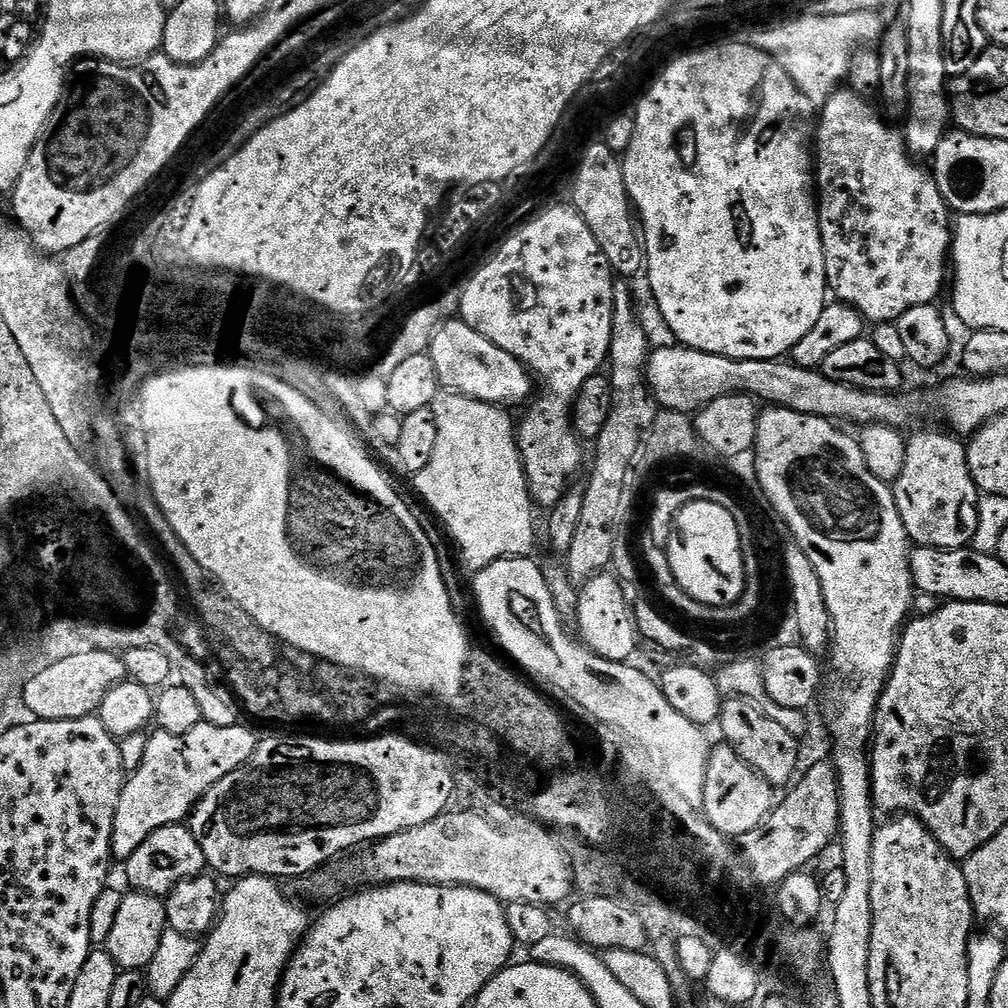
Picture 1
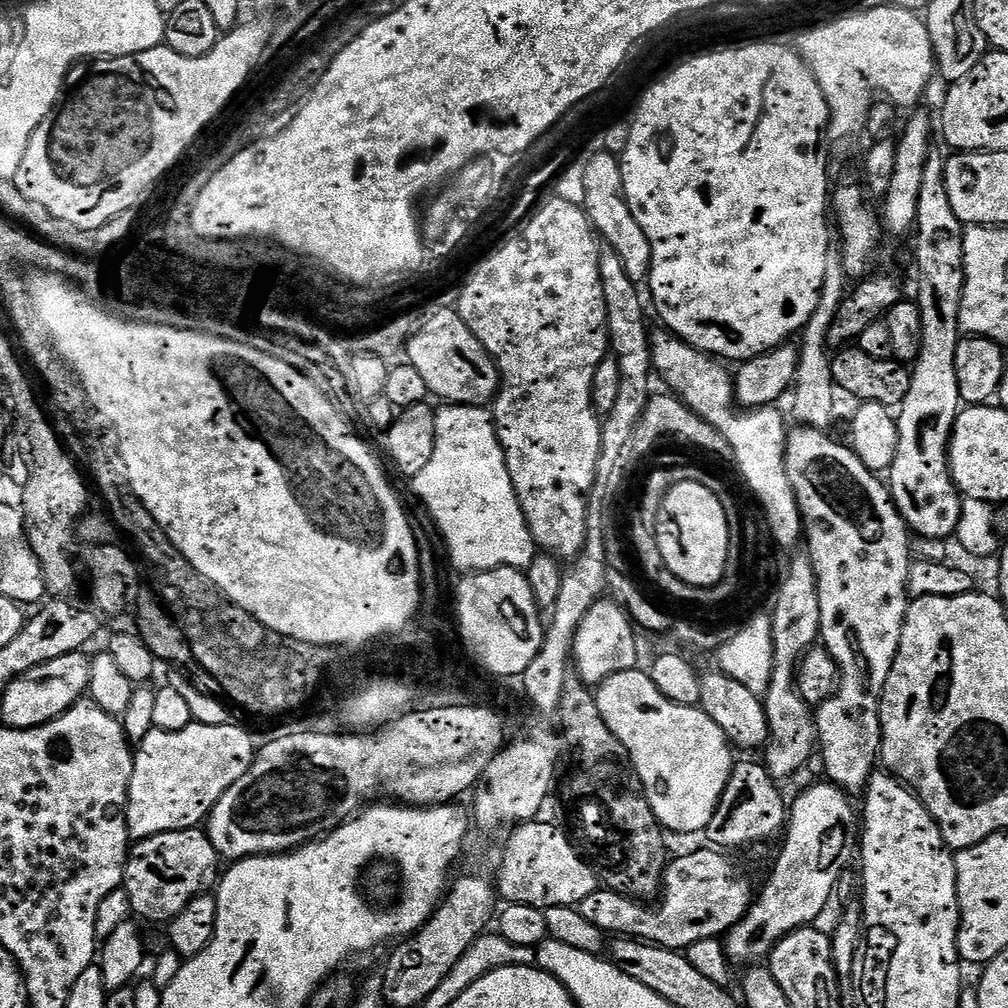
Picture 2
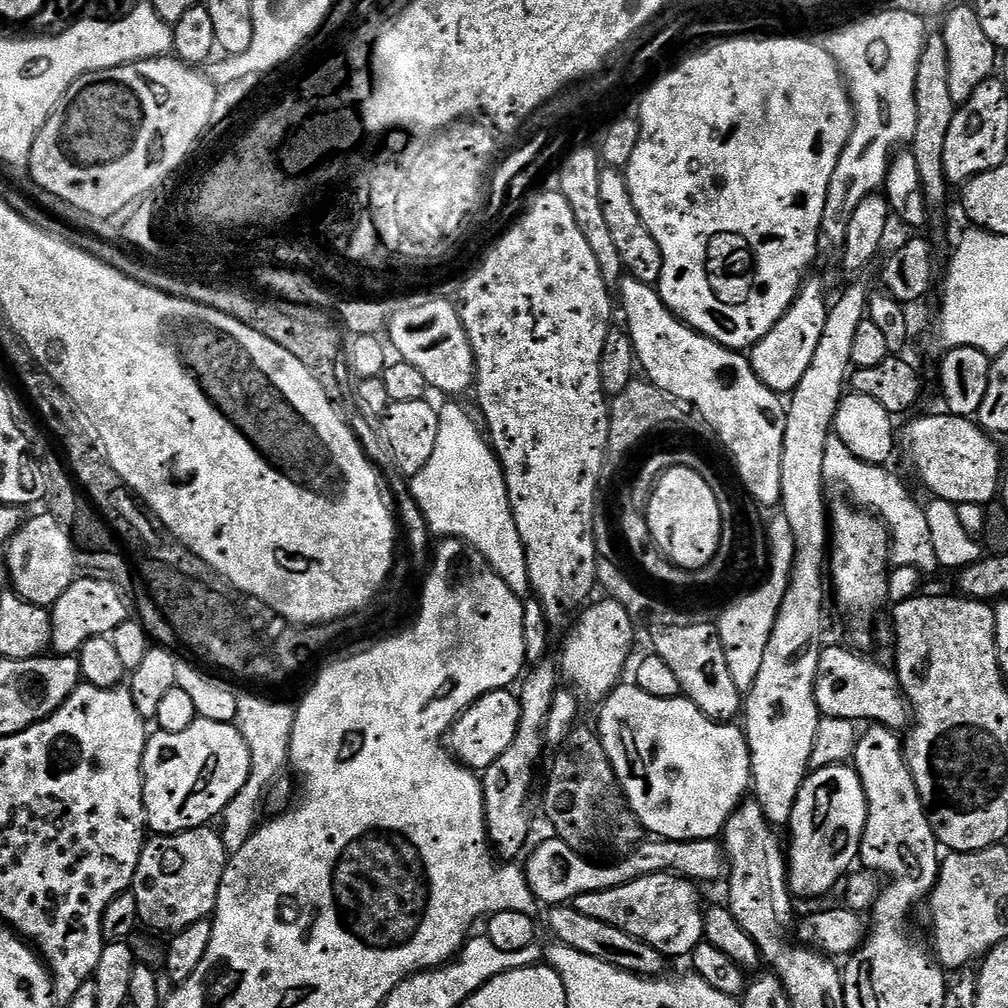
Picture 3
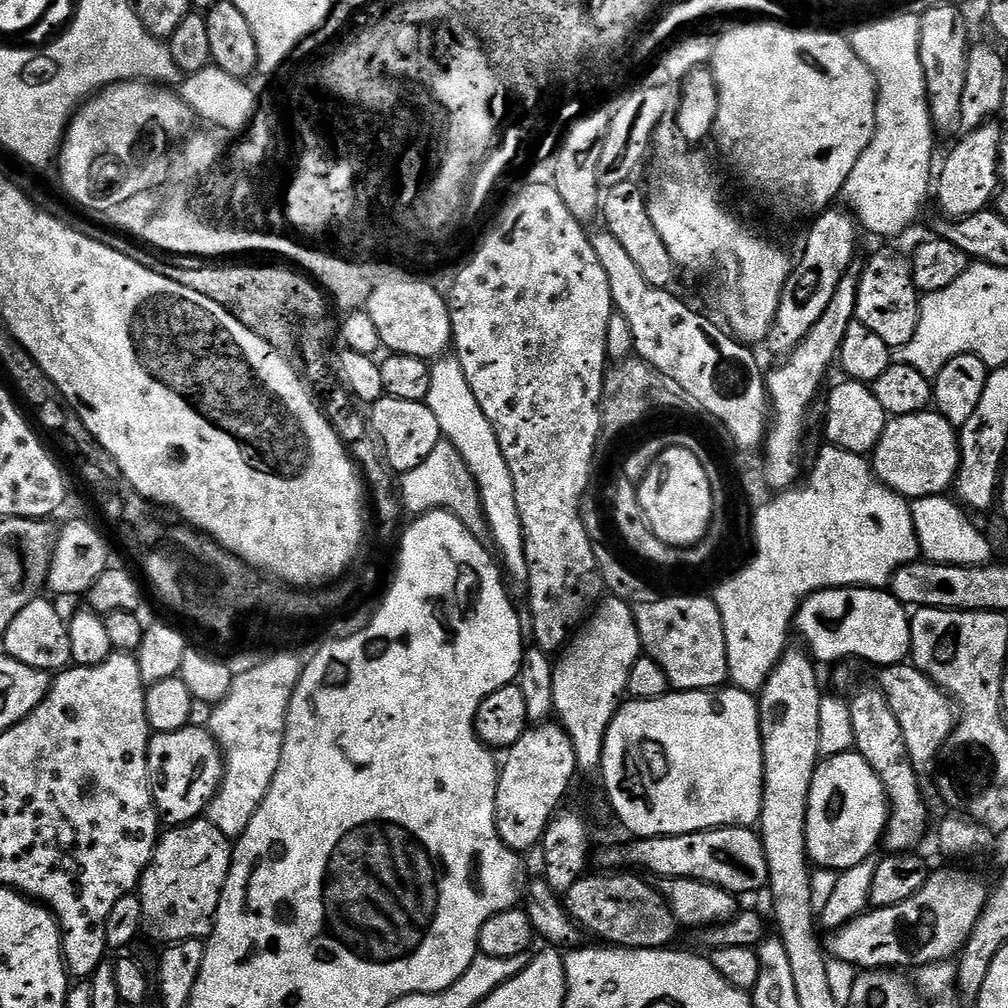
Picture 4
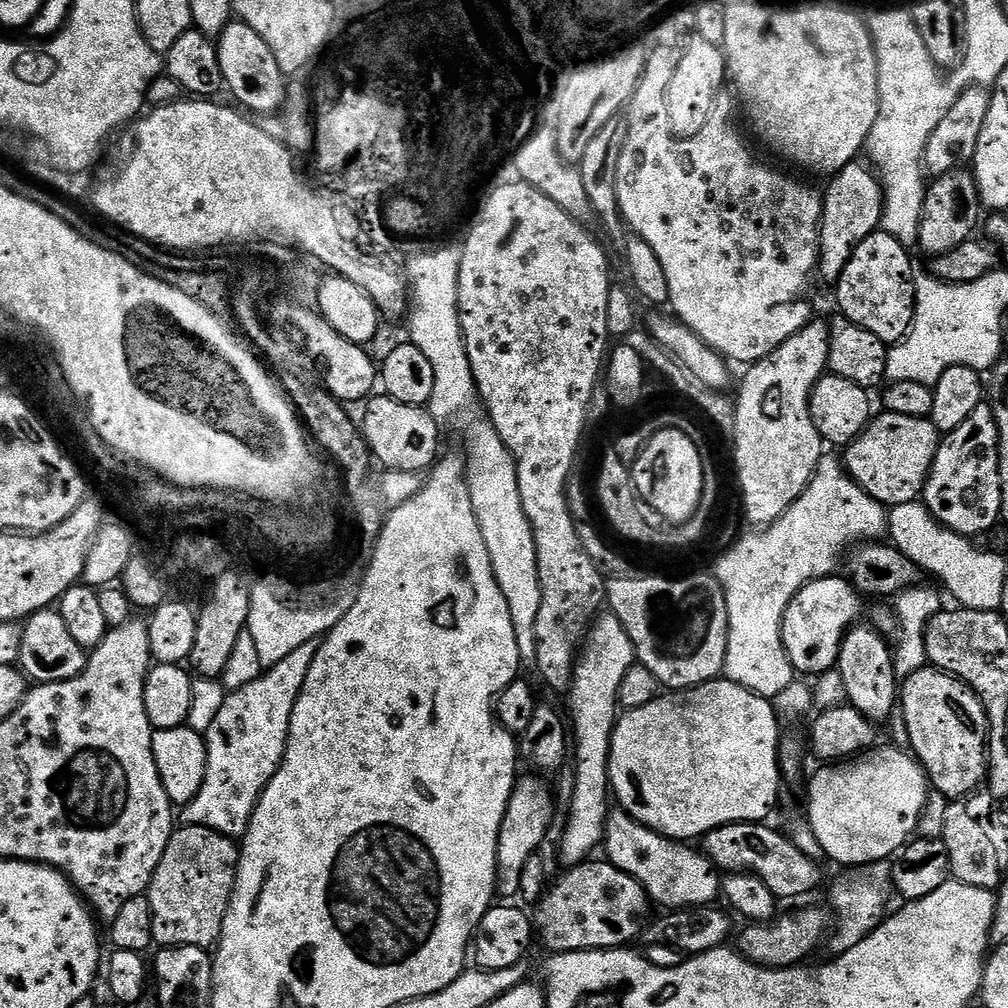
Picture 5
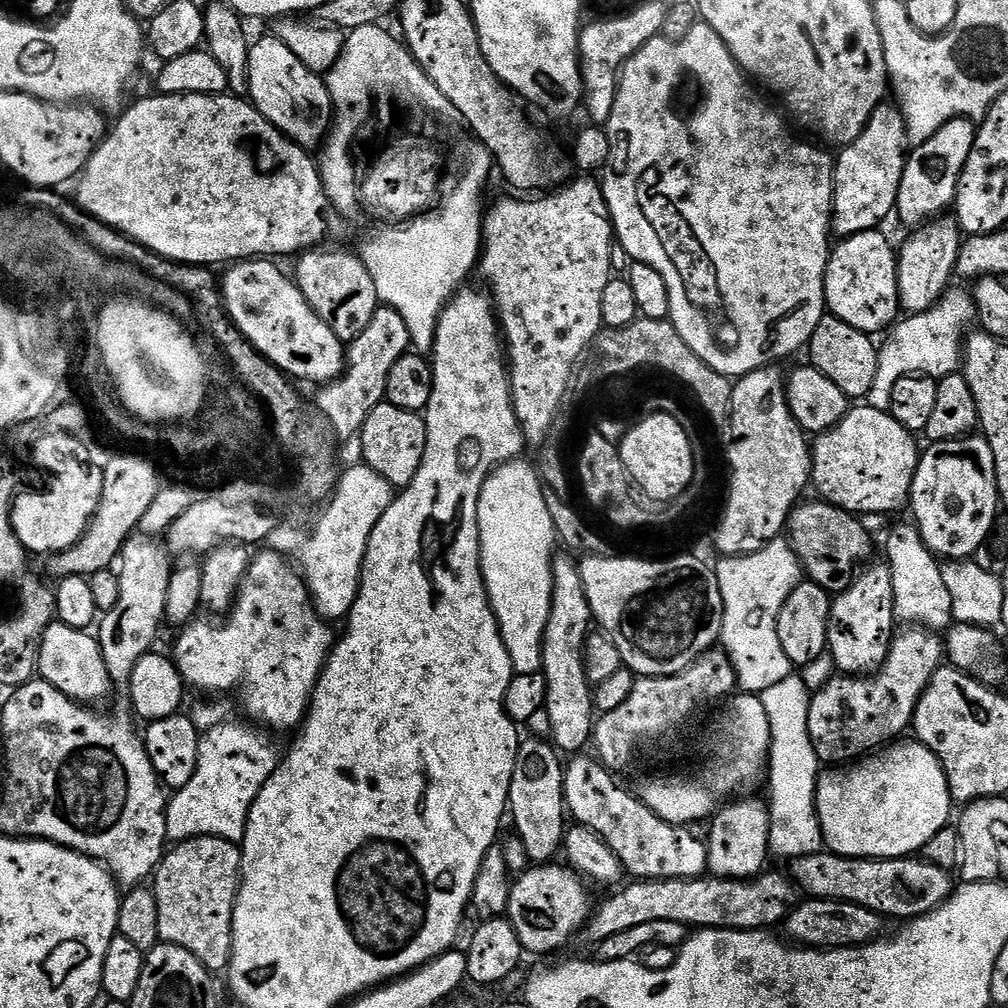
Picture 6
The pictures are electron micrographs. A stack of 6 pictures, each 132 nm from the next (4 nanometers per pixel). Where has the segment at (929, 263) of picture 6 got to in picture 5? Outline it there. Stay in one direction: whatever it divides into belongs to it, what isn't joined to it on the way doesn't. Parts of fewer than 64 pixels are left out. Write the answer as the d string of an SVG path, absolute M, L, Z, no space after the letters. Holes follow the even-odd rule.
M968 170L948 172L937 176L927 185L924 193L924 209L920 219L920 238L918 248L935 258L952 252L962 242L966 242L975 232L976 223L980 220L982 205L975 175Z

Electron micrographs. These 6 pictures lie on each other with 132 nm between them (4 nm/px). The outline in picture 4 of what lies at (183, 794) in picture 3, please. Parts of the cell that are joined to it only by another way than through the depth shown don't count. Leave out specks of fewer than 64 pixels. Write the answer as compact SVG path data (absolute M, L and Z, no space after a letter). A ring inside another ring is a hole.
M189 726L176 732L157 732L148 741L148 785L152 787L152 801L165 825L179 826L201 819L220 789L224 777L224 757L220 755L212 733L200 728Z

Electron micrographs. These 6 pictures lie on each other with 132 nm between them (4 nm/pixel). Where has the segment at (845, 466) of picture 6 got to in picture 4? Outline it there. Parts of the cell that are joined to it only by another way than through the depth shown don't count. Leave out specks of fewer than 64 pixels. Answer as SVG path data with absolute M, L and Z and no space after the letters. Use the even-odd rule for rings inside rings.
M935 410L891 417L882 430L878 446L870 454L870 467L881 484L909 501L943 496L953 487L956 471L960 468L957 429Z

